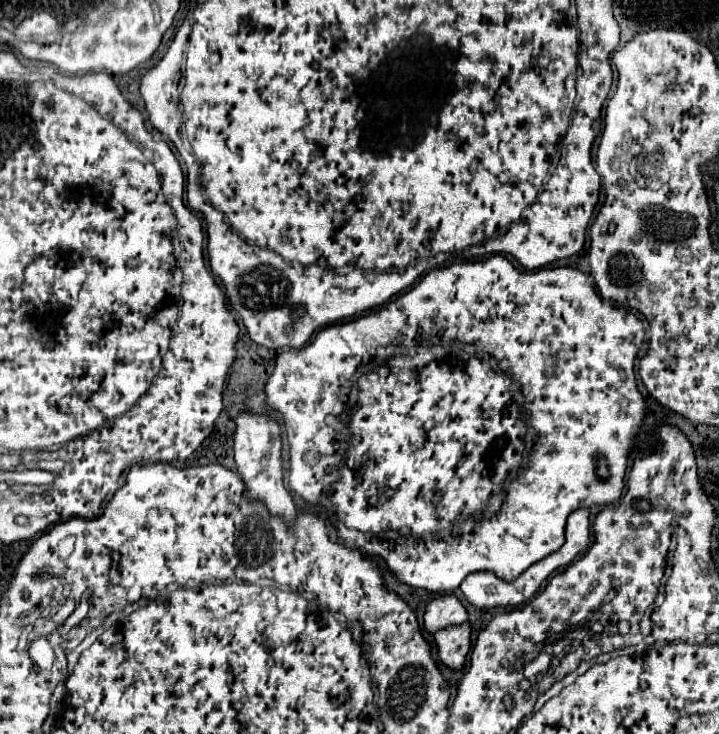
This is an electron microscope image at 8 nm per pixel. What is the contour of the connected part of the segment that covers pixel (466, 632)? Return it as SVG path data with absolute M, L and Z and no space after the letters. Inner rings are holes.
M464 622L460 626L446 626L444 630L434 634L438 656L446 666L454 670L460 670L464 666L466 654L470 650L470 632L470 622Z

